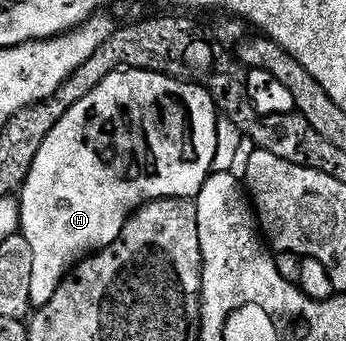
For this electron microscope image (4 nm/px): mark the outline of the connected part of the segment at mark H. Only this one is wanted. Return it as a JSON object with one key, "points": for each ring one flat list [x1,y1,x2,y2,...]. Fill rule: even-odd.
{"points":[[122,69,111,73,83,101,76,103,66,115,57,122,55,129,47,133,39,153,29,170,29,176,25,178,25,184,19,192,21,205,21,226,19,234,31,245,31,308,36,309,47,305,51,297,55,295,55,289,65,280,66,275,77,264,91,255,97,254,107,245,111,245,123,233,123,225,129,216,139,207,145,206,147,201,154,199,188,199,192,200,201,192,201,186,209,179,213,171,215,161,215,145,217,144,217,120,219,112,213,99,204,87,195,83,186,83,180,79,172,79,169,75,160,75,154,71,131,71]]}

